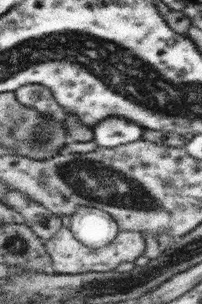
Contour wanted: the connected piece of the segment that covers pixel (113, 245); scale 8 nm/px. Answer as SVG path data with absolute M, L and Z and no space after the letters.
M62 226L53 237L45 241L46 252L52 259L55 274L81 274L90 272L111 272L120 263L135 262L146 252L146 241L139 231L120 231L105 247L93 249L79 243L70 228Z

